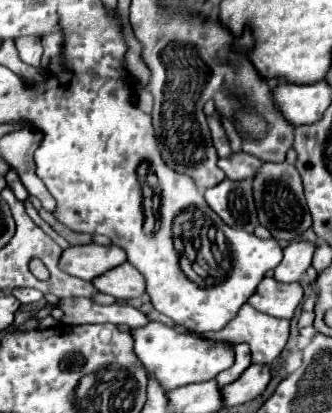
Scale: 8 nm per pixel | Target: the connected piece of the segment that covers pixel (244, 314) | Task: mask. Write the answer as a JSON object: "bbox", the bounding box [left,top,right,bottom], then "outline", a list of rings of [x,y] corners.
{"bbox":[203,304,290,364],"outline":[[[243,304],[237,316],[221,330],[213,334],[203,334],[207,338],[247,342],[251,346],[253,364],[271,364],[283,350],[290,334],[290,321],[273,318],[269,314],[257,312],[249,304]]]}

